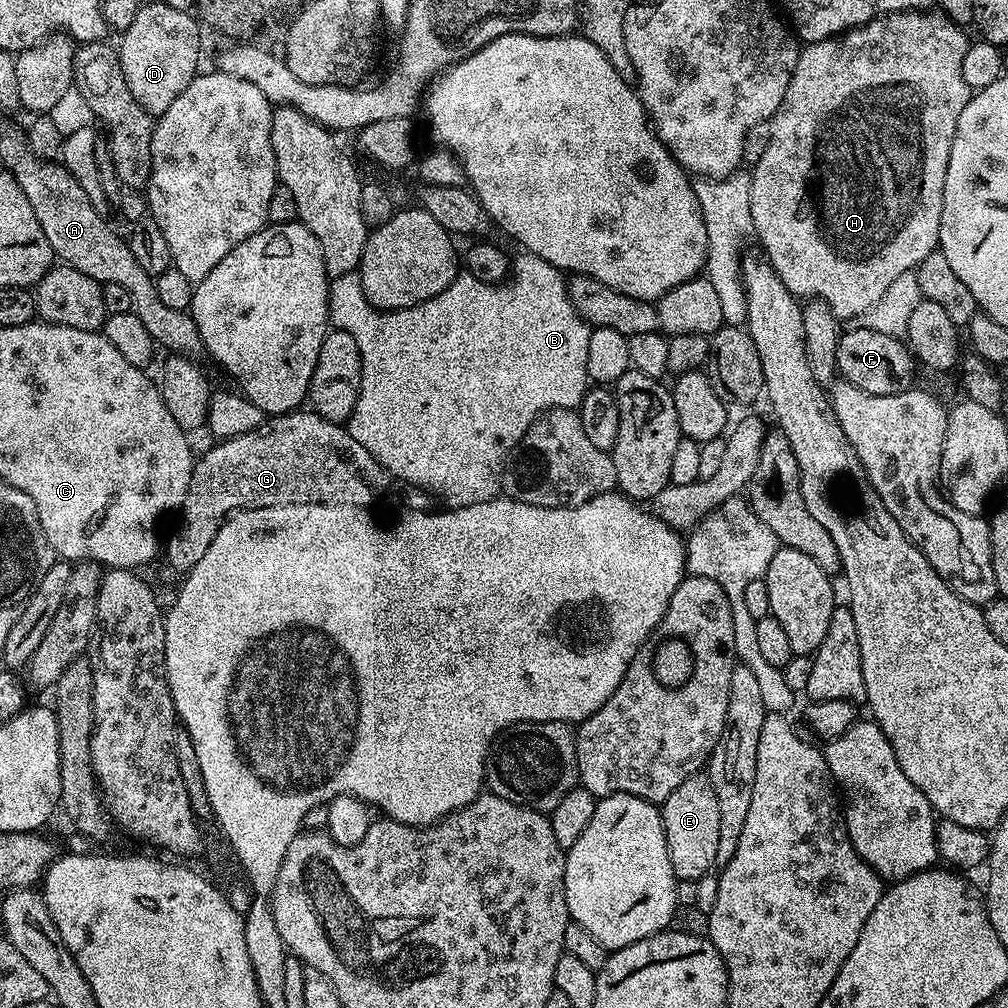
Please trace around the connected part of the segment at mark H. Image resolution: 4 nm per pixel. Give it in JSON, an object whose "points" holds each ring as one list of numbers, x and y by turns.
{"points":[[925,10,922,12,885,12,883,16,875,16,870,22,860,25,859,28,850,28,843,34,828,37,827,40,820,40,817,44,804,44,800,49,798,66,794,66,794,74,790,78,790,86,786,86,786,98,782,98,782,106,772,115,770,136,770,146,766,146,766,154,758,158,756,164,751,165,752,181,750,182,750,214,752,215,752,230,755,239,760,239,760,244,764,247,763,255,766,257,772,269,782,278,786,290,790,290,797,298,815,298,823,300,825,306,834,313,841,321,847,322,851,318,859,318,882,294,886,294,886,289,898,279,901,274,906,274,919,269,920,264,931,254,937,251,940,242,940,223,942,222,942,190,946,182,946,166,950,158,950,146,954,142,954,130,958,126,958,118,962,118,962,110,966,110,966,102,974,94,973,89,966,86,966,78,962,78,962,58,966,58,966,50,970,43,970,36,967,36,965,29,954,23,949,16,944,15,939,10]]}

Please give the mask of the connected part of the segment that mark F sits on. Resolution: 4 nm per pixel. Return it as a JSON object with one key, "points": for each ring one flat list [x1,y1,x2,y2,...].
{"points":[[853,326,852,329,841,331,838,350,836,351,836,370,846,382,858,386,858,390,866,390,866,394,878,394,879,396,896,396,899,392,907,392,913,387,916,376,917,361,911,351,906,347,903,339,890,334,878,334,878,330,870,330]]}

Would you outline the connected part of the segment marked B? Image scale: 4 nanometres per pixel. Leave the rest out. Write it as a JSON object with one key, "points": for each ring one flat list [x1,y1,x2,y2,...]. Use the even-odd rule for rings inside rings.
{"points":[[521,251,519,255,520,257,518,257,517,260,513,259,511,261,510,275,499,284,487,284,478,278,474,278,467,270,464,270,456,275,454,282,450,286,446,286,446,290,442,290,442,294,438,294,434,298,426,298,426,302,418,302,414,306,406,306,405,308,389,308,387,310,375,308,375,306,373,306,366,298,366,294,362,290,359,271,331,277,328,286,328,318,331,327,335,330,346,330,348,334,353,335,354,340,358,342,358,354,362,354,362,386,360,387,360,393,358,394,358,402,346,421,348,433,350,433,356,441,362,442,362,446,366,446,366,450,370,450,370,454,386,471,388,471,389,476,395,478,397,481,405,480,406,483,413,484,416,488,425,488,426,491,433,492,433,494,444,503,441,505,447,506,448,508,465,508,466,506,474,506,478,502,497,499,502,492,502,477,504,474,506,457,509,455,510,450,515,448,517,442,519,442,519,440,530,430,532,423,537,420,539,416,550,411,551,408,579,409,581,402,584,401,584,394,590,387,588,371,586,370,586,349,590,342,592,328,589,323,580,316,578,310,575,309,571,298,568,296,569,281,566,279,565,273,561,272,560,269,555,268,550,262,546,262,546,258,538,258,538,254,534,254,533,252]]}

